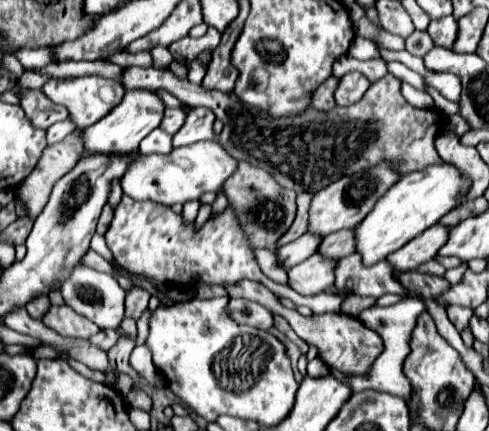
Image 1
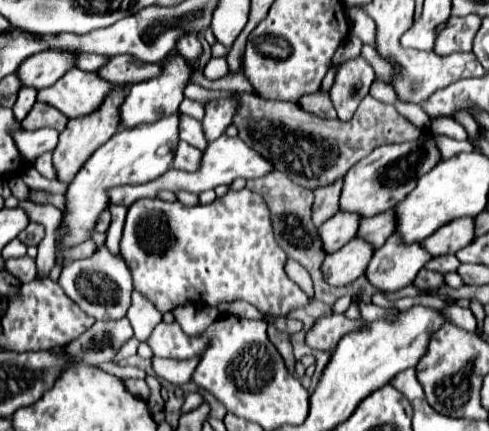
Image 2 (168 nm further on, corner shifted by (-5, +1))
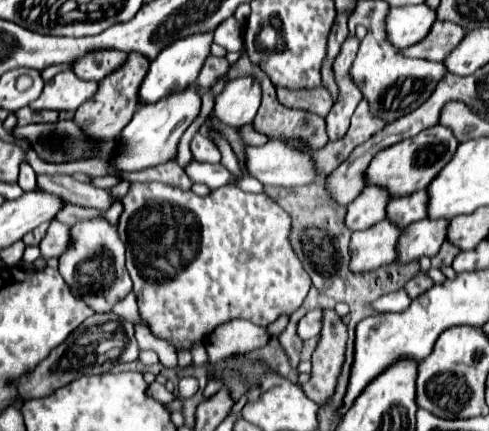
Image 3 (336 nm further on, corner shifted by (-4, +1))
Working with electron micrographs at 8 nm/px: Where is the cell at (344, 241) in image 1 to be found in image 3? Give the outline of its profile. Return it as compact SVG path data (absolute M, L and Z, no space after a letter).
M416 191L408 197L394 197L388 203L388 219L400 227L408 227L412 221L428 217L428 191Z

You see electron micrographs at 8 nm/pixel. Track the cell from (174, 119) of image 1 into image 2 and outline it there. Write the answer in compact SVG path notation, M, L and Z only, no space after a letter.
M181 113L181 129L179 129L179 139L195 145L197 149L205 149L207 141L203 137L203 129L201 129L201 123L185 113Z

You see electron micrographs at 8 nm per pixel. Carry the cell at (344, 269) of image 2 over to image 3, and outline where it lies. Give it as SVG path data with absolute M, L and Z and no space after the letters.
M388 219L366 231L356 231L350 241L350 269L360 273L392 263L396 259L396 241L400 233L402 229Z

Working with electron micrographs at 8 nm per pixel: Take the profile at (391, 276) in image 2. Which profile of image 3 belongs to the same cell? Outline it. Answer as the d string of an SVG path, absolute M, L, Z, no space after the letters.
M422 219L408 225L398 243L398 261L408 263L424 255L426 257L436 255L440 245L446 241L448 221L450 219L444 219L444 221Z

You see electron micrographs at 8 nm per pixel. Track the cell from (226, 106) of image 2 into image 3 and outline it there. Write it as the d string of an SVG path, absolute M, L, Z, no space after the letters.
M240 77L226 83L222 93L216 97L214 113L216 117L232 127L242 127L252 123L260 107L262 87L254 77Z

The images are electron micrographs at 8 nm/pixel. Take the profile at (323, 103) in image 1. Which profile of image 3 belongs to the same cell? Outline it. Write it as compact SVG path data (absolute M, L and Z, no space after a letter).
M245 47L242 49L242 57L238 59L238 63L230 67L228 79L236 79L236 77L242 77L242 75L252 75L252 77L256 77L256 79L262 83L262 105L260 105L260 109L258 109L258 115L256 115L254 123L252 123L258 133L266 135L266 137L272 139L272 141L298 141L298 139L302 139L304 143L308 143L308 147L310 147L312 151L316 151L316 149L320 149L320 147L324 147L324 145L328 143L326 121L324 121L322 117L314 115L314 113L296 111L296 109L286 109L284 105L280 105L280 103L276 101L276 93L274 93L274 89L270 87L270 81L268 81L266 73L260 71L254 63L248 61Z

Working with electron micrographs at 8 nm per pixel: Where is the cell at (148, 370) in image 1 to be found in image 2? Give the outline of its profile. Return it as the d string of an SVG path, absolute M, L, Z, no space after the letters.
M135 289L133 291L133 305L127 311L127 319L131 321L135 337L139 341L147 341L151 331L155 329L157 321L161 321L161 313L143 293L139 293Z

